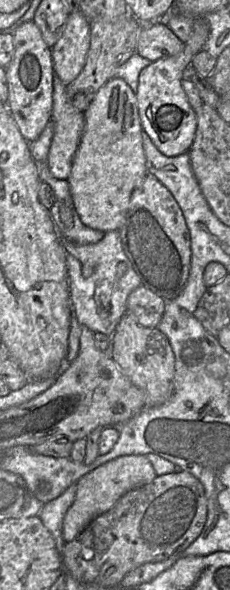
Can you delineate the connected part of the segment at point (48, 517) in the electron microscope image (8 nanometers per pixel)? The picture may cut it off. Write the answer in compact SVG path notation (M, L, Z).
M77 482L70 485L59 497L46 503L41 508L38 516L43 525L53 536L56 548L61 554L64 544L63 539L63 520L69 507L72 505L77 492Z

